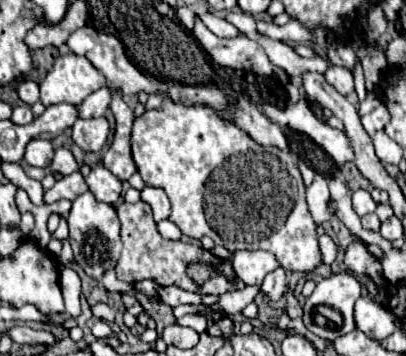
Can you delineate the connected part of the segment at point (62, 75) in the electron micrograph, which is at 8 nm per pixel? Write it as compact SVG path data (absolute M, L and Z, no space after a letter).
M65 54L55 58L53 70L41 82L41 102L53 104L79 104L85 96L105 86L105 76L93 68L85 56Z

